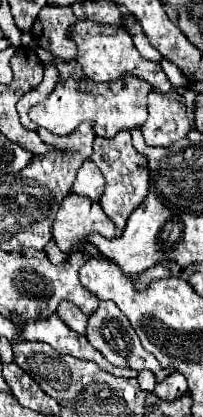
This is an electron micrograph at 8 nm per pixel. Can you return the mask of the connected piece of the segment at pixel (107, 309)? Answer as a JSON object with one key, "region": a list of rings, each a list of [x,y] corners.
{"region":[[[101,301],[99,303],[99,309],[89,317],[89,323],[87,323],[87,339],[89,339],[89,343],[99,353],[103,353],[103,357],[109,363],[113,363],[117,367],[133,367],[137,371],[149,369],[149,371],[155,373],[157,381],[163,381],[169,373],[173,373],[173,371],[161,371],[159,361],[149,351],[145,351],[145,347],[141,345],[135,329],[131,327],[129,319],[121,313],[121,309],[113,301]]]}

